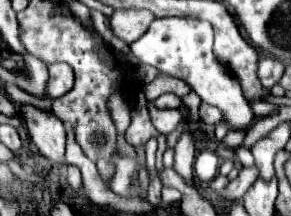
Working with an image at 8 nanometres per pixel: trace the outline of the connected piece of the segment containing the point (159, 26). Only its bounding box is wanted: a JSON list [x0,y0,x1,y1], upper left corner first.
[130,18,256,130]

